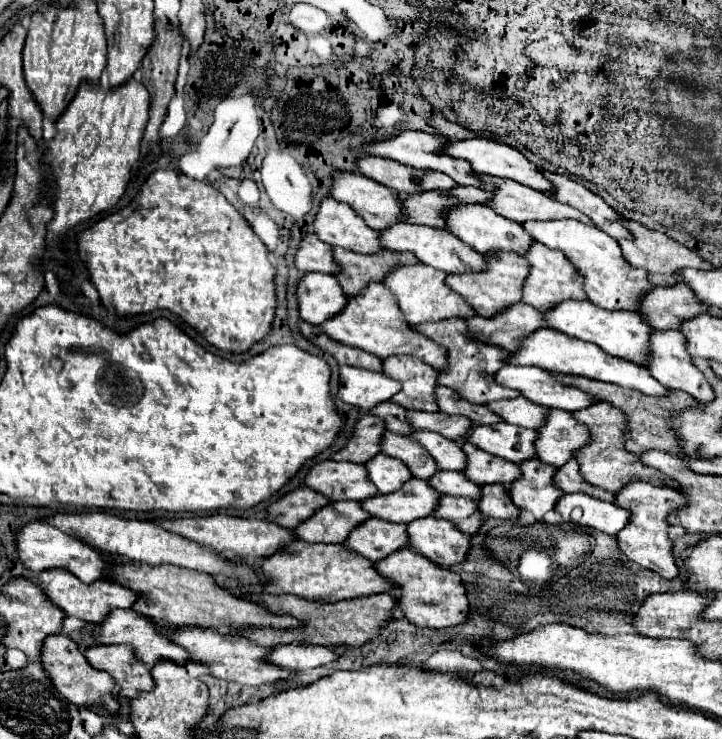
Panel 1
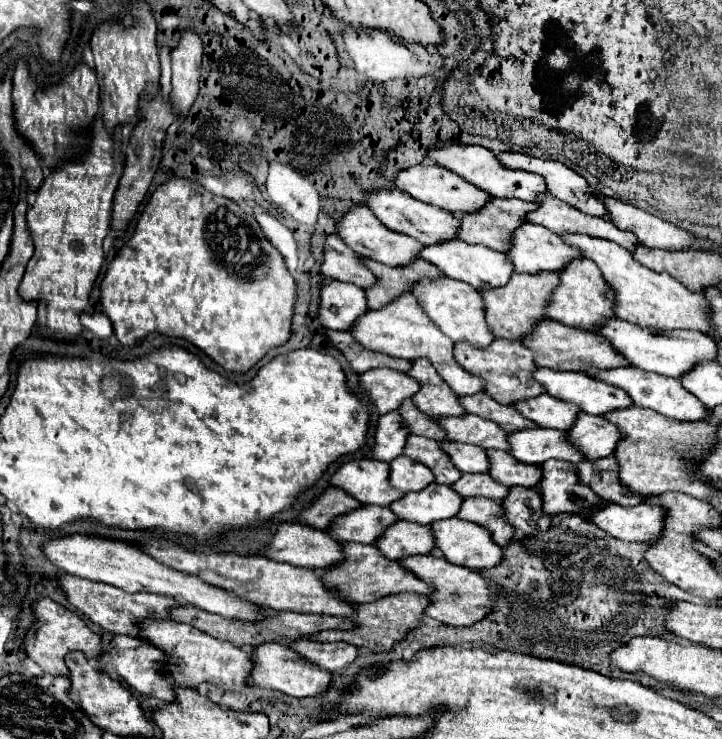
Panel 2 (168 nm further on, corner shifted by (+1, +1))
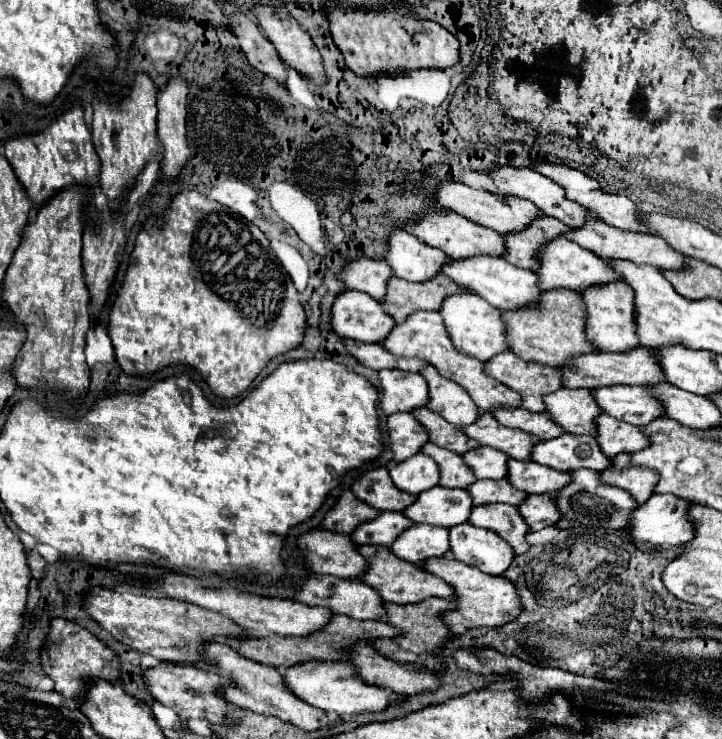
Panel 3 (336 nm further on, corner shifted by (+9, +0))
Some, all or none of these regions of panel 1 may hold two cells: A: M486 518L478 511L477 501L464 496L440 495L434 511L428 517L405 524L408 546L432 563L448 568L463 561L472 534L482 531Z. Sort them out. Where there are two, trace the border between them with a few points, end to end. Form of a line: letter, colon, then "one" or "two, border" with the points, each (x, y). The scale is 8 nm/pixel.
A: two, border (431, 515), (449, 520), (462, 532), (470, 536)

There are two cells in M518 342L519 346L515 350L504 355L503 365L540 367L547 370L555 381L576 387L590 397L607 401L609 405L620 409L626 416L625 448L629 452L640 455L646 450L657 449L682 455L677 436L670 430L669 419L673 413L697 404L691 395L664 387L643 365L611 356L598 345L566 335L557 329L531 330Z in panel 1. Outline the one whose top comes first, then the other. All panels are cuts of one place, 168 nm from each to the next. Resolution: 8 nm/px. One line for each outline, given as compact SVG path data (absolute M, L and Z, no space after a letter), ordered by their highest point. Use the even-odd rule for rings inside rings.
M540 328L531 330L531 333L523 335L518 340L519 346L513 351L508 351L503 358L503 365L533 366L547 370L584 376L597 379L606 383L618 385L622 388L634 389L649 396L664 395L667 387L661 385L643 365L637 365L633 361L625 361L614 357L600 349L598 345L582 341L577 337L566 335L562 331L552 328Z
M549 372L549 374L551 377L554 377L555 381L563 385L576 387L576 389L580 389L580 391L587 393L590 397L607 401L609 405L620 409L622 414L626 416L627 431L625 433L625 448L629 452L640 455L646 450L657 449L675 455L682 455L681 448L678 446L677 436L670 430L669 419L673 413L697 404L697 401L691 395L688 395L688 393L667 388L667 393L664 395L649 396L634 389L622 388L618 385L584 376L558 372Z

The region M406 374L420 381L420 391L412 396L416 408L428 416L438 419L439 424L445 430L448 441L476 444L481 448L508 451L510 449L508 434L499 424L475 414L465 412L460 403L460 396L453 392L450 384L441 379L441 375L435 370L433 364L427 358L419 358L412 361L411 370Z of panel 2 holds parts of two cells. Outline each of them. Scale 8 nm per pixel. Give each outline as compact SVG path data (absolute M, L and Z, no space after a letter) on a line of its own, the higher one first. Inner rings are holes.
M427 358L413 360L411 370L408 370L406 374L420 381L420 391L416 392L416 395L413 395L412 399L416 408L419 408L421 412L428 416L433 416L435 419L466 415L465 409L463 409L460 403L460 396L453 392L450 384L447 384L445 380L441 379L441 375L435 370L433 364Z
M475 414L439 418L439 424L445 430L448 441L476 444L481 448L508 451L508 434L499 424Z

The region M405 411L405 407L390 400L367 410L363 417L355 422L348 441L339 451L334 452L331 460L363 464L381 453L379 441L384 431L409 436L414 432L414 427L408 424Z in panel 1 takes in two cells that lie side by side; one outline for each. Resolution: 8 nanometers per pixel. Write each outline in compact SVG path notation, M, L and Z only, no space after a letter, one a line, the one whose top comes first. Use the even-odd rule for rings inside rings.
M388 400L378 403L372 409L367 410L366 413L383 419L383 425L385 425L387 431L396 433L397 435L409 436L414 432L414 427L408 424L405 411L407 411L405 407Z
M367 413L363 414L354 424L354 430L348 436L348 441L339 451L334 452L331 460L347 461L363 464L380 452L379 441L384 431L383 419Z

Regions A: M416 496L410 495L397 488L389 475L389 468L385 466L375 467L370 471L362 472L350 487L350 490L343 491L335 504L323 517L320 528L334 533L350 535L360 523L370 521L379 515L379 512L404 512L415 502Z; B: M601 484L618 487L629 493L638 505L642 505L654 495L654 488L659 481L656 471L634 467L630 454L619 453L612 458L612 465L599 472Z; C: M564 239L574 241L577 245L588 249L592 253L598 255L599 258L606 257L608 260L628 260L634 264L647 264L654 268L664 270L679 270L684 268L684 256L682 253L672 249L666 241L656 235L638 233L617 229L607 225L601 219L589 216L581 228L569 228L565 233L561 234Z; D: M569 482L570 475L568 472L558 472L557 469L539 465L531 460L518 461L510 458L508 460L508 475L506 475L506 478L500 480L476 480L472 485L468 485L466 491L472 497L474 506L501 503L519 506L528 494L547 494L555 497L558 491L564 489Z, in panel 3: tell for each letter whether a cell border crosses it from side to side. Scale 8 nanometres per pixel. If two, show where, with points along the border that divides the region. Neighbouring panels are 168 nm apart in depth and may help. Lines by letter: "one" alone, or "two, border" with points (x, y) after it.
A: two, border (349, 491), (360, 500), (380, 511)
B: one
C: one
D: two, border (506, 477), (506, 480), (513, 487), (528, 493)

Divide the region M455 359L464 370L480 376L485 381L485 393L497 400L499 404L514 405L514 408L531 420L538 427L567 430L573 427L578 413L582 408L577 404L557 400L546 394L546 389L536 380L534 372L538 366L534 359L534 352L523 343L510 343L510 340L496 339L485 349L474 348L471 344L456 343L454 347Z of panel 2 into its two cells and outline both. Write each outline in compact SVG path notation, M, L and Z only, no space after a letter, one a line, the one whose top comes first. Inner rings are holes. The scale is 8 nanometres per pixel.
M496 339L485 349L474 348L467 343L456 343L454 355L457 363L464 370L473 376L480 376L485 381L485 393L497 400L499 404L515 405L546 393L544 386L534 376L538 368L534 352L523 343L510 343L510 340Z
M549 394L516 403L514 408L538 427L567 430L573 427L582 408L577 404L557 400Z

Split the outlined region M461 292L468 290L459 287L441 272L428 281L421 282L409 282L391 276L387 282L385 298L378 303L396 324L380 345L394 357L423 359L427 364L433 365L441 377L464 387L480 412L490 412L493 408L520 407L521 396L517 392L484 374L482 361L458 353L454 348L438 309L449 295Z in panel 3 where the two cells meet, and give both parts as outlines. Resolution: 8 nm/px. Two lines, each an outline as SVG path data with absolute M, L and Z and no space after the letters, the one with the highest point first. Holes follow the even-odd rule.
M441 272L421 282L409 282L391 276L387 282L385 298L378 303L395 322L402 322L416 310L438 311L442 301L449 295L461 292L468 290L459 287Z
M416 310L404 321L396 322L392 332L388 333L380 345L394 357L423 359L427 364L433 365L441 377L464 387L480 412L490 412L493 408L520 407L521 396L503 383L484 374L482 361L456 351L438 311Z

